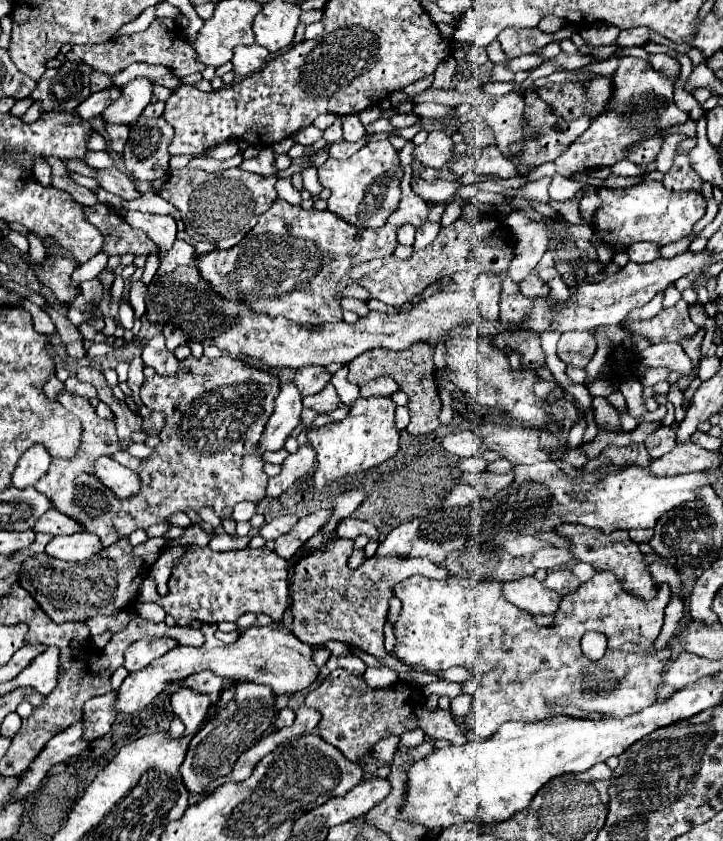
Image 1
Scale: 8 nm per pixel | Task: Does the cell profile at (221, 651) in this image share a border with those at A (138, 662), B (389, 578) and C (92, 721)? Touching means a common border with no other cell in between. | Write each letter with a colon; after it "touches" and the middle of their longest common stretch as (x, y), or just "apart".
A: touches (154, 660)
B: touches (300, 640)
C: touches (114, 702)

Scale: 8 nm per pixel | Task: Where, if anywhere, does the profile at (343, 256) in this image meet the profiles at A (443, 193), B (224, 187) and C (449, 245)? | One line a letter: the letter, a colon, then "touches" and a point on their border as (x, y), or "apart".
A: touches (416, 192)
B: touches (249, 229)
C: touches (366, 262)

